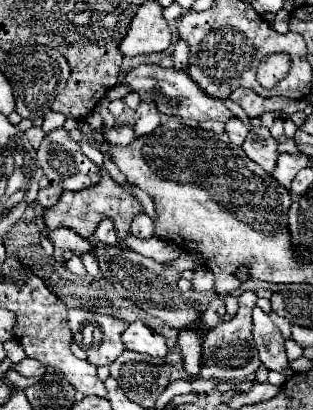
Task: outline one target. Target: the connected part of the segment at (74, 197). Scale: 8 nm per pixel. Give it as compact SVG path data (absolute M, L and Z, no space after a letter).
M101 169L101 181L99 185L95 185L93 189L83 189L83 191L65 191L61 195L61 199L57 201L57 205L49 207L43 211L43 223L49 227L49 229L59 229L59 227L69 227L73 229L79 237L83 239L89 239L93 237L95 229L99 227L99 223L103 219L111 219L113 221L113 227L117 231L117 237L119 237L119 243L117 247L119 249L129 249L127 243L125 243L125 237L131 233L131 221L135 215L139 215L143 211L141 203L131 195L131 193L125 193L125 189L121 185L117 185L109 173L105 169Z

